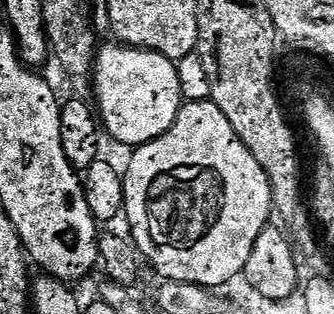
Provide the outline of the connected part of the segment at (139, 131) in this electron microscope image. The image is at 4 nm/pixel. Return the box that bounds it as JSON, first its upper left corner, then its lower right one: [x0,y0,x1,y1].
[96,43,184,147]

